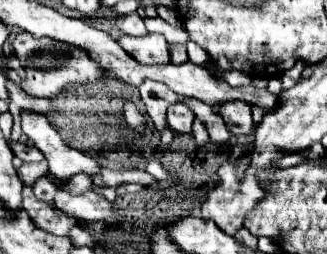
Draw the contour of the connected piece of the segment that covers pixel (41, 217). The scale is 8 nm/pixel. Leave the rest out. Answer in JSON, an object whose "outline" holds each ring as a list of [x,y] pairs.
{"outline":[[[29,186],[23,188],[23,210],[39,228],[45,228],[45,232],[53,232],[57,236],[67,236],[71,228],[77,226],[77,218],[67,216],[65,212],[51,208],[47,202],[37,200],[33,188]]]}

